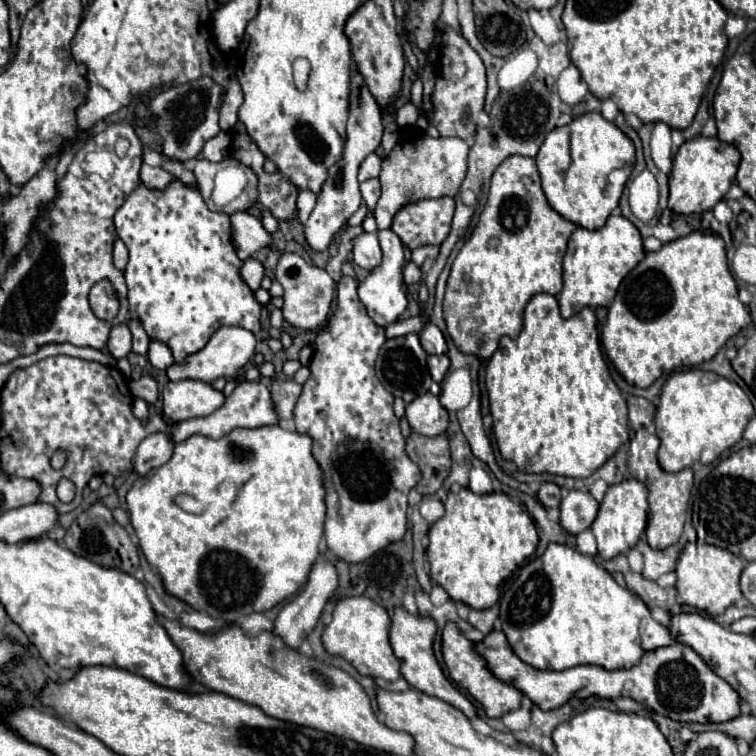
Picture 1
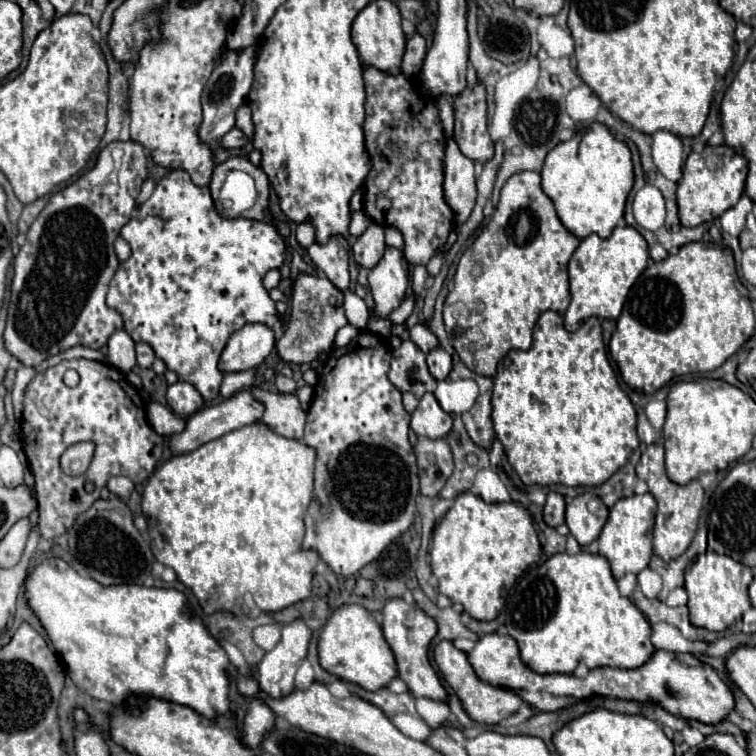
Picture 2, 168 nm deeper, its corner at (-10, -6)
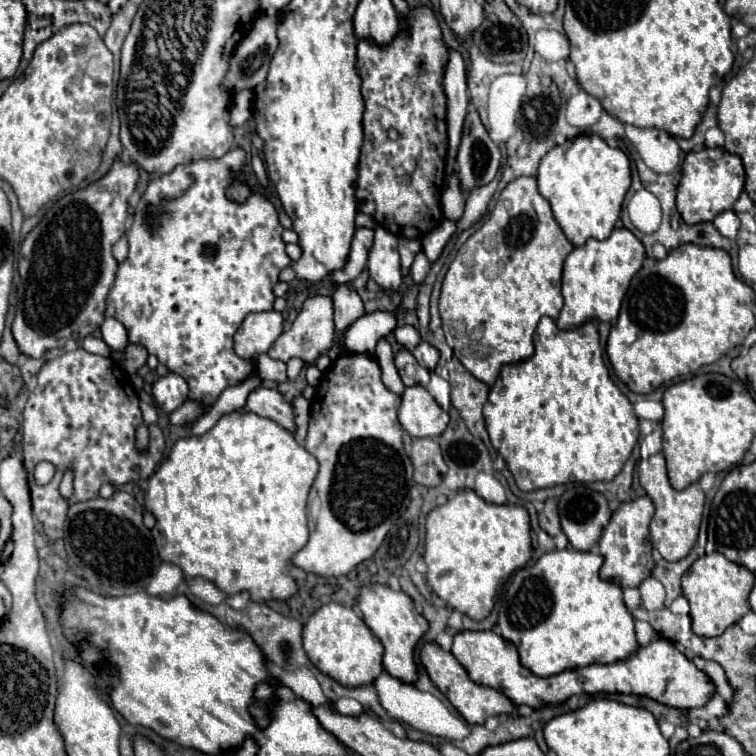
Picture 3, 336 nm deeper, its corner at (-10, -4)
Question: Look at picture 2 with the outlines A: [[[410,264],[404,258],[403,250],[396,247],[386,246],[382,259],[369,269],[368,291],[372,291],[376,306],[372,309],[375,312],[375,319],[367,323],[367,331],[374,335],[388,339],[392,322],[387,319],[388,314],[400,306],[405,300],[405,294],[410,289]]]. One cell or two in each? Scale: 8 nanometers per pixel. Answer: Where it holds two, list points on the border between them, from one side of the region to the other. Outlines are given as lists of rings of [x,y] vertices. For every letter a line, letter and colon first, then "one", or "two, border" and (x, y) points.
A: one

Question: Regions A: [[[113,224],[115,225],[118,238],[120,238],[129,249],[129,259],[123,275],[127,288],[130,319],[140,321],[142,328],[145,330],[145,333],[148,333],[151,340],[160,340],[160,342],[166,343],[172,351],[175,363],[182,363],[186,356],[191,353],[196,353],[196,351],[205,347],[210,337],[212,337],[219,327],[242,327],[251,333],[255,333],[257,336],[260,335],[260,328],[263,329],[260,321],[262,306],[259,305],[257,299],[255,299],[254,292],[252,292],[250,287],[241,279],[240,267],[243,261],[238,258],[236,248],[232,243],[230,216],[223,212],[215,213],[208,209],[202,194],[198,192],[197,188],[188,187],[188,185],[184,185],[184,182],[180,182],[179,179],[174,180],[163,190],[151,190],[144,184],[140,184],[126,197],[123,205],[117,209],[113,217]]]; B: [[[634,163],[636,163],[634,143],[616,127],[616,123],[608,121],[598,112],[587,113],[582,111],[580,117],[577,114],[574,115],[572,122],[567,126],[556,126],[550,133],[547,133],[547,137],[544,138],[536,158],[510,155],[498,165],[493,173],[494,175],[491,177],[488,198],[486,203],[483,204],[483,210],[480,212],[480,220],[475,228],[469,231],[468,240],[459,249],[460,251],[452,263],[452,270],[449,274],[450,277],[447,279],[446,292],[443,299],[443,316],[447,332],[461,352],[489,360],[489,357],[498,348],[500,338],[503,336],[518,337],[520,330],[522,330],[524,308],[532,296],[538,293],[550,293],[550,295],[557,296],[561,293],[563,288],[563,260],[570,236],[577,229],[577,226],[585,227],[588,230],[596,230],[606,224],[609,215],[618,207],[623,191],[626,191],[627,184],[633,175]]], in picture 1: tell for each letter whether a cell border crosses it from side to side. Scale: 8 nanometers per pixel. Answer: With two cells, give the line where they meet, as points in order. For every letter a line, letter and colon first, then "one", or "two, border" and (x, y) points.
A: one
B: two, border (535, 158), (541, 188), (547, 202), (576, 226)

